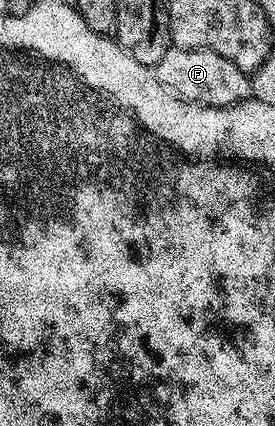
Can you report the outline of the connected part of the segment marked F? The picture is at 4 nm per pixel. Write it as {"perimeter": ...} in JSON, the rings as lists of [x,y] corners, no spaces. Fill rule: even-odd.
{"perimeter":[[[172,45],[154,66],[155,78],[166,90],[197,106],[236,106],[251,98],[252,75],[237,68],[233,60],[217,56],[211,50],[190,50]]]}

